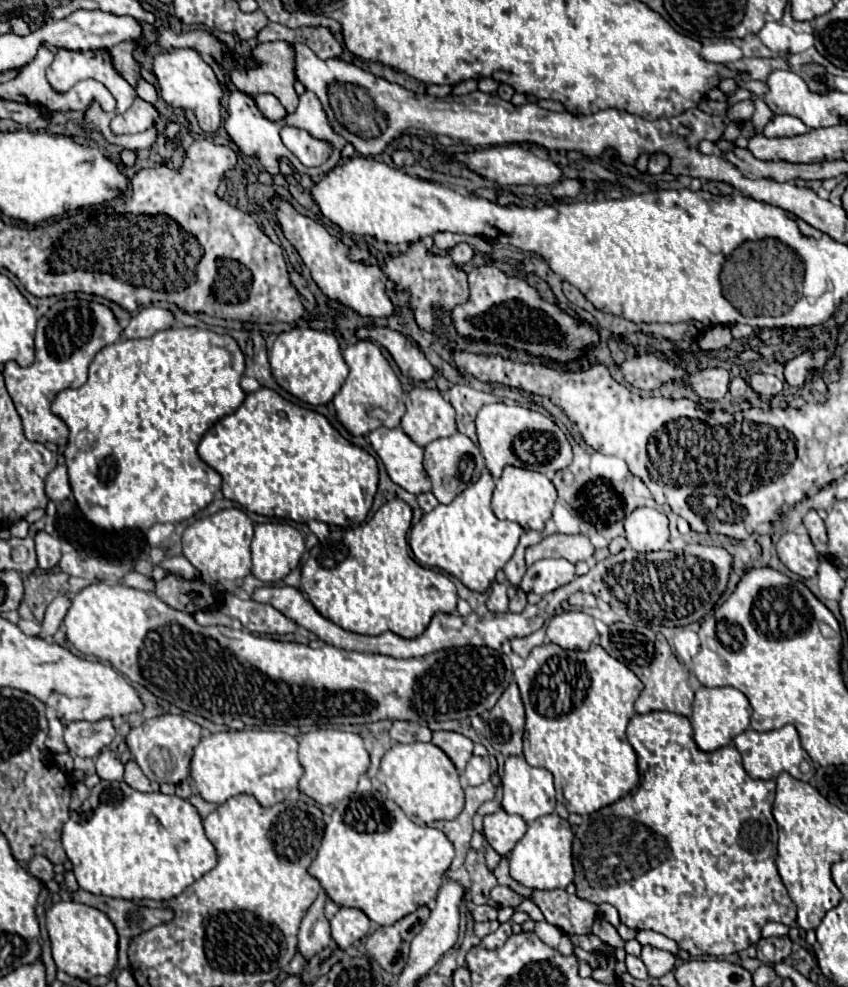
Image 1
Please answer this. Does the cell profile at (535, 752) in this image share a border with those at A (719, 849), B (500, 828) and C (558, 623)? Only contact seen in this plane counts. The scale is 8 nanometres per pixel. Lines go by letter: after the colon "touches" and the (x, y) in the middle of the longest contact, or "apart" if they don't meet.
A: touches (637, 768)
B: apart
C: touches (568, 649)

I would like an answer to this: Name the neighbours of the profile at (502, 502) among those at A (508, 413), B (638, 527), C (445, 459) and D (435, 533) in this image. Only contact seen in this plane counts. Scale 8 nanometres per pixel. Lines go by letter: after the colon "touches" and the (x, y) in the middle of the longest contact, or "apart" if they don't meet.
A: touches (520, 467)
B: apart
C: apart
D: touches (510, 521)

